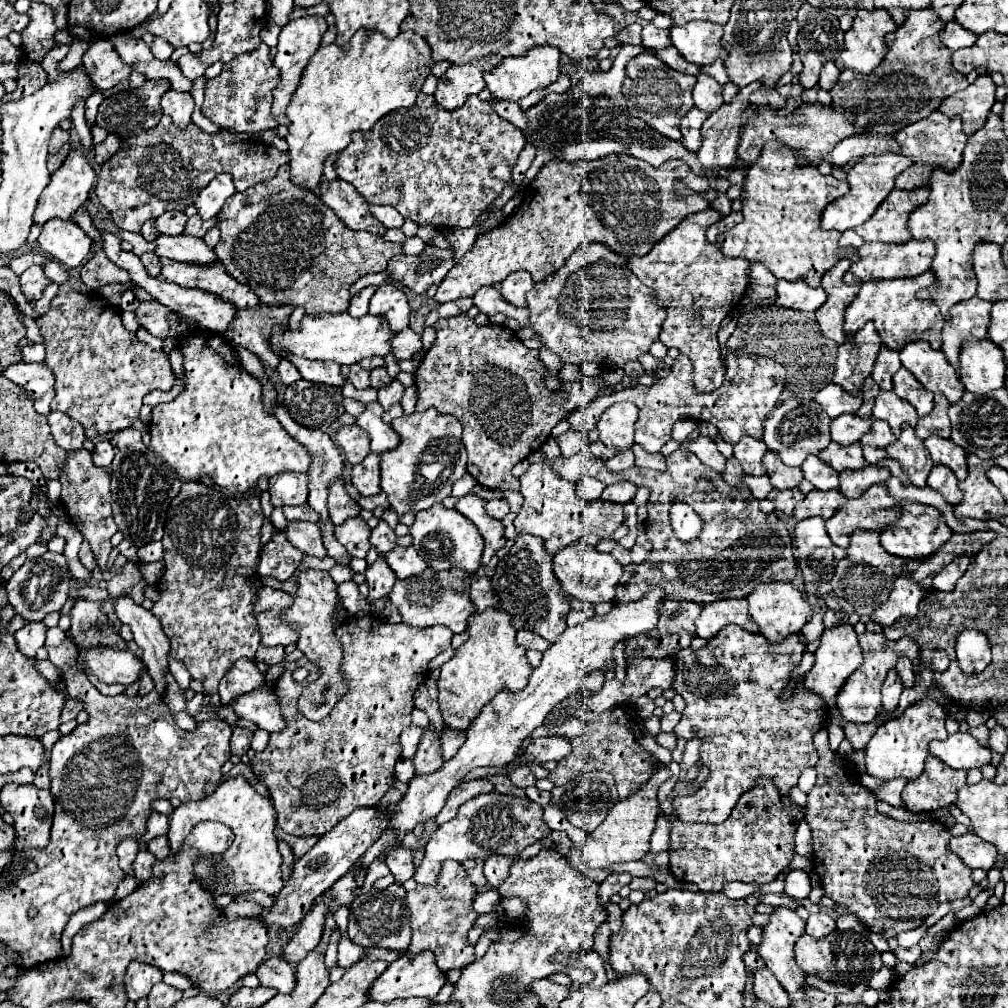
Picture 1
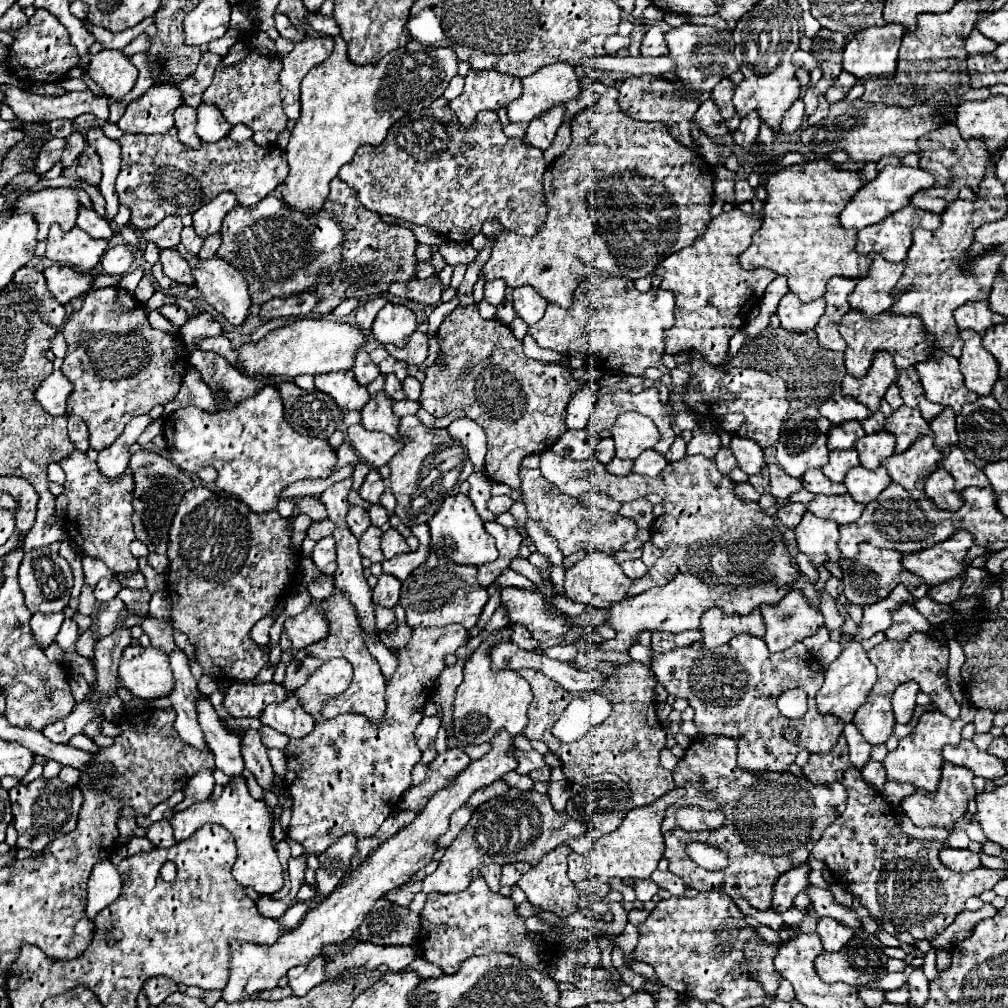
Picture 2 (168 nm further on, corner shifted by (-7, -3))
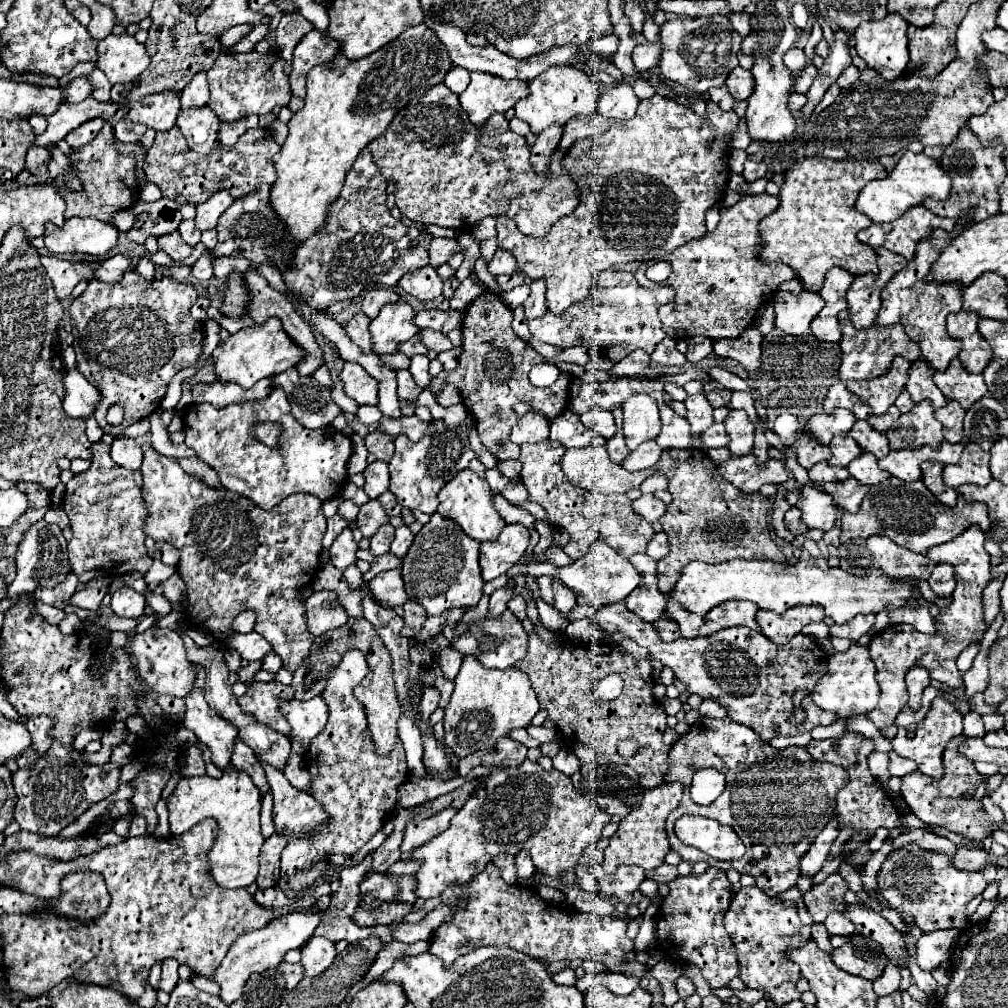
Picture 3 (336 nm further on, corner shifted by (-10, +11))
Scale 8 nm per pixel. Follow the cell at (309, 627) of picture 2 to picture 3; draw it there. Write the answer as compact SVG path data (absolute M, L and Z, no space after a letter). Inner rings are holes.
M315 591L305 601L305 619L311 635L321 635L329 629L337 629L347 621L345 609L339 605L333 591Z

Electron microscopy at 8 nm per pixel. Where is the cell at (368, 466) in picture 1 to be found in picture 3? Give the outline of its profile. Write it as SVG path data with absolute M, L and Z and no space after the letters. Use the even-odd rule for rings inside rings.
M375 461L375 463L367 465L363 475L365 475L363 491L369 495L369 499L377 499L381 493L385 493L389 489L389 469L387 469L387 463Z

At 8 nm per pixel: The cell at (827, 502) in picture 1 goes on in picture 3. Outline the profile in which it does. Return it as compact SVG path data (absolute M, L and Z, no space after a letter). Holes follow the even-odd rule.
M849 477L847 481L841 481L841 483L825 483L823 491L829 493L833 497L833 503L837 507L841 507L843 511L857 513L857 509L861 505L865 493L869 491L869 487L859 485L853 477Z

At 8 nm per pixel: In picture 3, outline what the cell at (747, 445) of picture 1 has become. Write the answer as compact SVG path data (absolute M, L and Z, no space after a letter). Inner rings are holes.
M729 411L725 419L725 429L731 437L729 441L729 451L733 455L749 455L753 451L753 435L755 435L755 425L749 421L745 411Z

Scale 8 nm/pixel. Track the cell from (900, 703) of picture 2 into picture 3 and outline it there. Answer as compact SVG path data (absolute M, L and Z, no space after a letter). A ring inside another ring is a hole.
M913 667L907 673L905 683L907 683L907 691L909 691L909 707L917 711L921 707L921 693L929 685L929 673L927 673L927 669Z

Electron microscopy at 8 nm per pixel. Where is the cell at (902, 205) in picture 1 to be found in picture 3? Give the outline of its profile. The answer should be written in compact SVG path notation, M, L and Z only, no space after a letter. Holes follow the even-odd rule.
M915 205L907 209L897 221L891 223L873 223L871 227L859 231L859 241L871 245L877 249L879 245L903 255L907 261L913 259L915 255L915 245L921 241L925 235L931 233L931 229L941 227L951 231L955 227L955 221L947 217L939 217L925 209L923 205Z

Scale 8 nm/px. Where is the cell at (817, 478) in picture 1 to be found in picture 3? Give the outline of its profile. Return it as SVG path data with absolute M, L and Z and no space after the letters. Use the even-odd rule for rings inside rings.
M819 463L819 465L813 465L809 469L809 479L817 485L823 485L823 483L829 483L829 481L845 481L849 477L851 475L845 467L831 467L827 463Z

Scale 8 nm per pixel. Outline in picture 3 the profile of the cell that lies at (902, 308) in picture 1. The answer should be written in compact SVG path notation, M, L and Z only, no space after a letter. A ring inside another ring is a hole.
M843 311L839 317L841 319L841 367L839 367L839 379L841 381L849 381L849 379L871 379L871 377L879 377L883 375L893 357L895 355L903 355L907 361L915 361L917 357L921 357L919 353L919 345L915 345L915 341L911 341L903 329L903 325L889 325L889 327L879 327L879 325L871 325L867 329L855 329L851 325L849 319L849 311Z

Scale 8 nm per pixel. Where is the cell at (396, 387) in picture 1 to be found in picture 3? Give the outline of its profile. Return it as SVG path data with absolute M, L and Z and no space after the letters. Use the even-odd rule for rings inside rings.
M415 355L415 357L411 357L411 367L409 367L409 371L411 371L415 383L417 383L421 389L425 389L425 387L429 385L429 379L431 379L431 375L429 375L429 359L427 359L425 355Z

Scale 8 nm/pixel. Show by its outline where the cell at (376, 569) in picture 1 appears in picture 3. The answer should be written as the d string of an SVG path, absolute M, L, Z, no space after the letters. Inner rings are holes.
M391 569L375 575L369 583L369 591L373 597L383 603L383 605L403 605L407 601L407 593L403 589L403 579L401 579L401 569Z

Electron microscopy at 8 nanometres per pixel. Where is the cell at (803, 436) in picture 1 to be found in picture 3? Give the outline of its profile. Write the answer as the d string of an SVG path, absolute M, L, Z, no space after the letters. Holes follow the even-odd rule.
M807 431L795 433L795 443L791 445L791 451L795 451L797 463L805 469L811 469L815 463L827 461L831 457L829 445L815 441Z

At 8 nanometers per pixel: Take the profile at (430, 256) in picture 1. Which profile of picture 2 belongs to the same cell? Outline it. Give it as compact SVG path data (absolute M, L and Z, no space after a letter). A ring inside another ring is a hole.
M430 277L424 281L414 279L408 283L392 283L388 291L396 297L406 297L420 305L436 305L436 303L440 303L440 295L442 295L438 277Z

